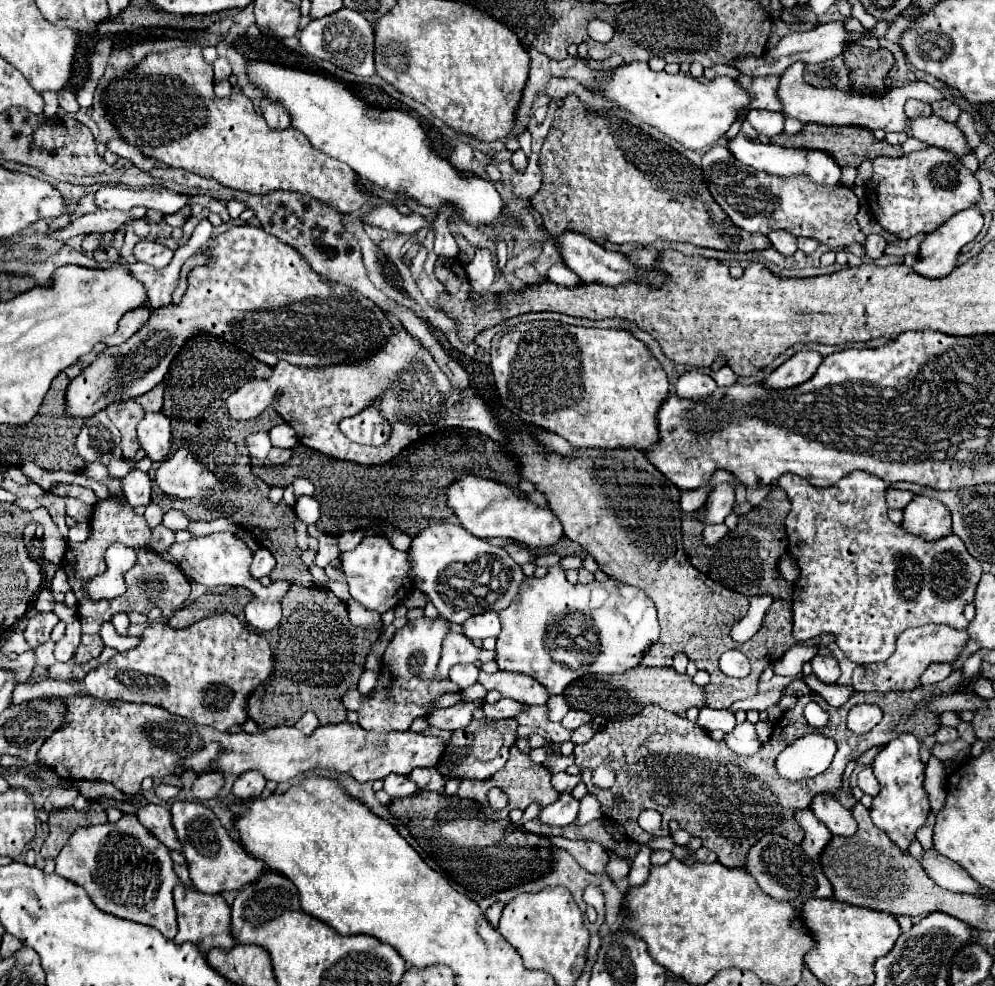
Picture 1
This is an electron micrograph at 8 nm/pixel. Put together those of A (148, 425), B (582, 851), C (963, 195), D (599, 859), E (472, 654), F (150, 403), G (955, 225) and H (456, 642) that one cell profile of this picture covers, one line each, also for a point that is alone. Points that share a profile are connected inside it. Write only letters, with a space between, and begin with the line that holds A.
A
B D
C
E H
F
G

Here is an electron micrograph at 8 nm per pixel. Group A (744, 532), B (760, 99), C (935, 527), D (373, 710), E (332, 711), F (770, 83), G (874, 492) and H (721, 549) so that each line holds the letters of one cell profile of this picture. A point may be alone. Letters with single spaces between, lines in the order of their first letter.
A H
B F
C
D
E
G

